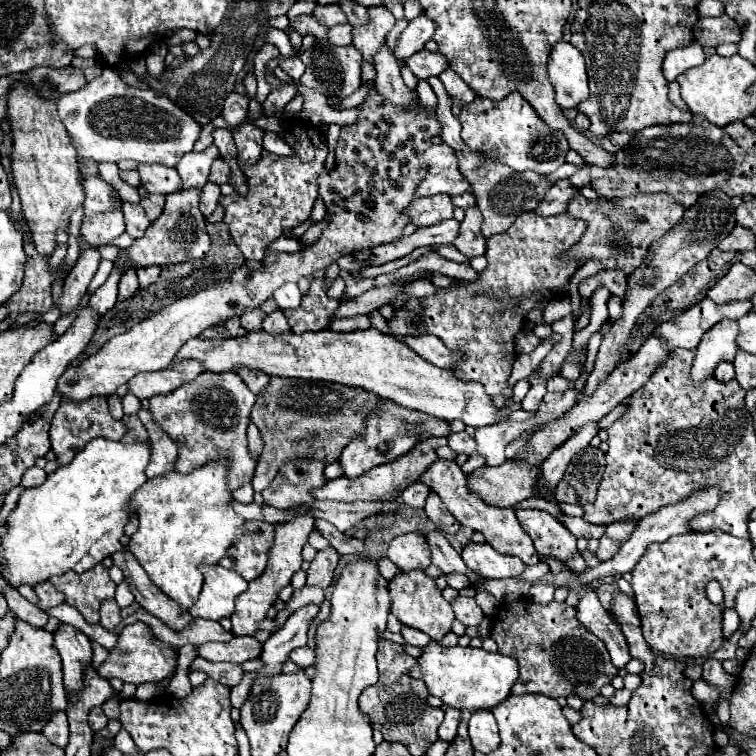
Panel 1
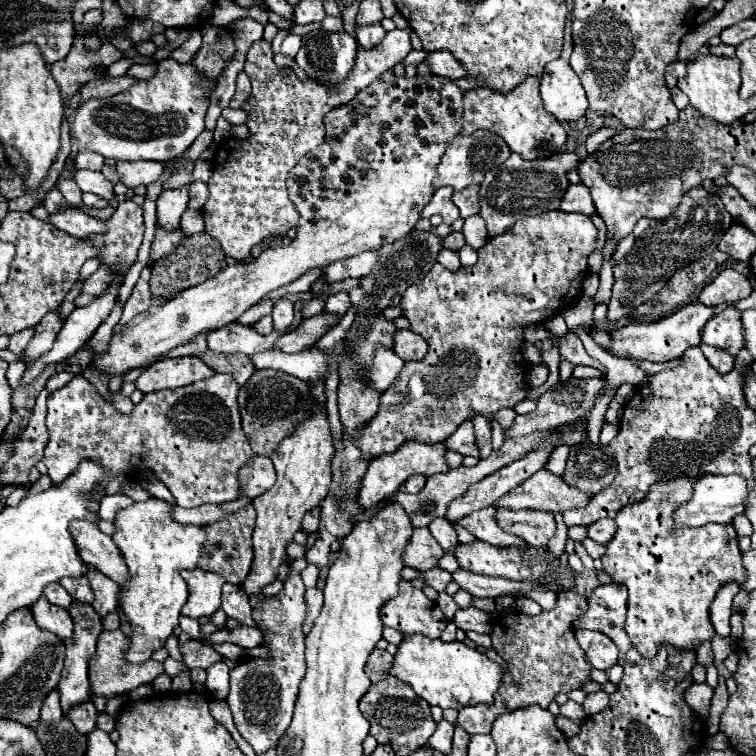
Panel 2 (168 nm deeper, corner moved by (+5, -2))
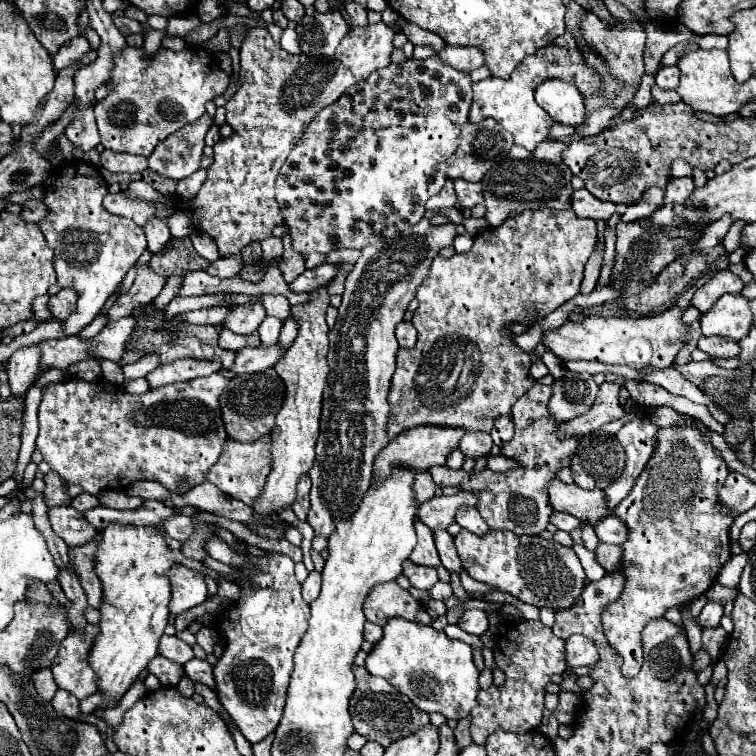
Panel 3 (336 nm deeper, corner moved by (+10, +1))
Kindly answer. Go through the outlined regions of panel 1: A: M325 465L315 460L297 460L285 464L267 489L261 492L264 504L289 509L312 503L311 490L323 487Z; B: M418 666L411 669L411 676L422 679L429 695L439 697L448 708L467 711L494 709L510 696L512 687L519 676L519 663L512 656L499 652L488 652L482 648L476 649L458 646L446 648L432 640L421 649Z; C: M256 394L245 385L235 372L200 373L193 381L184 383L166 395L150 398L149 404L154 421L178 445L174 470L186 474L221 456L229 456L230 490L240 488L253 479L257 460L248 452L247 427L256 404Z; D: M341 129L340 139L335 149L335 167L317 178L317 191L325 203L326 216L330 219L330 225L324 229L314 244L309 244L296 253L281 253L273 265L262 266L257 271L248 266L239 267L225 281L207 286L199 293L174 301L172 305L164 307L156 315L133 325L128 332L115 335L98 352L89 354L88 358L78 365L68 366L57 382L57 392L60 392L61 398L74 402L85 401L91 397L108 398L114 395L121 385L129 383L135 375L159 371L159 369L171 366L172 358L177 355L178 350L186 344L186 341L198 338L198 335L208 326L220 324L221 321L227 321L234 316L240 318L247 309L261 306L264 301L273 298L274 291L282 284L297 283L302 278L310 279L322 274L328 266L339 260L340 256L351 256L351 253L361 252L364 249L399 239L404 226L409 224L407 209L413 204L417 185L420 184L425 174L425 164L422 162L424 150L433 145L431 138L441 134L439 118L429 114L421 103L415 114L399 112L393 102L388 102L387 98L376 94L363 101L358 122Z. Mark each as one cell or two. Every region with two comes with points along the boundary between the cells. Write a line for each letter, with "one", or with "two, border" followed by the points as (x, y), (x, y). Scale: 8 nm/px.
A: one
B: one
C: one
D: one

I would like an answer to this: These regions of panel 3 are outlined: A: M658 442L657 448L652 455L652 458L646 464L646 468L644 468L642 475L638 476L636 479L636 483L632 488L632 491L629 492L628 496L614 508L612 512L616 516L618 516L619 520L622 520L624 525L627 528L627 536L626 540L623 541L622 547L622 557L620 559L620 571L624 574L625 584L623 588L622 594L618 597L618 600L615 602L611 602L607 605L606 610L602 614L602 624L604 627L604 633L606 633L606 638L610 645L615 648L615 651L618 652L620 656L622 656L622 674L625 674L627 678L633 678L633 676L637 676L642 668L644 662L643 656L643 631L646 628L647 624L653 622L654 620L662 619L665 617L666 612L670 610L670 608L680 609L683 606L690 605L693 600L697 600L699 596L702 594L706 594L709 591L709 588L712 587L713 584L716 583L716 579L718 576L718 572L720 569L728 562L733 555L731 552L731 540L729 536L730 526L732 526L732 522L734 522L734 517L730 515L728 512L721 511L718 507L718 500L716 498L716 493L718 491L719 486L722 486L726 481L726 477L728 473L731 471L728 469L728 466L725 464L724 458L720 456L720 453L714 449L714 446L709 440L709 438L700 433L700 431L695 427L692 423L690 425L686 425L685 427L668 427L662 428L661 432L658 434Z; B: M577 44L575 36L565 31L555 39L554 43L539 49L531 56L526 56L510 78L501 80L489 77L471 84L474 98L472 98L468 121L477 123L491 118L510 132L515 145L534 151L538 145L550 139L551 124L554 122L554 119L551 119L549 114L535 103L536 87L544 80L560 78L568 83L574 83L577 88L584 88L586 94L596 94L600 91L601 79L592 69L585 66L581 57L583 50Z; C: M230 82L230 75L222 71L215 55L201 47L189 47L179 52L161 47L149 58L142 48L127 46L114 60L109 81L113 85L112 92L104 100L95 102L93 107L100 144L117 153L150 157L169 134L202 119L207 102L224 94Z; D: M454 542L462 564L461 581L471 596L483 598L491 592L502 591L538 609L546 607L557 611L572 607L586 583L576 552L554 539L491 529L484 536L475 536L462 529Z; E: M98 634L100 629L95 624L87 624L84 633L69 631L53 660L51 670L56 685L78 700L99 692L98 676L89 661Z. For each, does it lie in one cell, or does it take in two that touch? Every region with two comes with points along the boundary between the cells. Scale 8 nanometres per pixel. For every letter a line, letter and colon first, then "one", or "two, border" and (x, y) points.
A: one
B: one
C: one
D: two, border (462, 569), (471, 577), (489, 583), (496, 590)
E: one

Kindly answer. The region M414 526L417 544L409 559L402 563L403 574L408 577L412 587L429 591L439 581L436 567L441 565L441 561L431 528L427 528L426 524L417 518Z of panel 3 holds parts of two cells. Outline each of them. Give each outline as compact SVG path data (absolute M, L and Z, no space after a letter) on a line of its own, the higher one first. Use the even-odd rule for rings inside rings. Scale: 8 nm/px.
M415 519L415 532L417 536L417 544L412 550L409 560L413 564L438 567L441 565L438 550L436 549L433 531L431 528L427 528L426 524L423 524L420 519Z
M406 559L402 563L403 574L410 580L411 586L419 590L429 591L438 582L438 570L436 567L413 564Z

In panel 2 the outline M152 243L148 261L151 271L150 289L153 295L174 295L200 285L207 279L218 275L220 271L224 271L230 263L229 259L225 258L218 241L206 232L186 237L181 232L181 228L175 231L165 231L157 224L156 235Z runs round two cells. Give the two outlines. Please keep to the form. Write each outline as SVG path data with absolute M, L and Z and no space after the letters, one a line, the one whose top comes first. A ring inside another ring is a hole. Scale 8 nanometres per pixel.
M156 225L156 235L153 245L151 246L151 252L149 256L149 265L155 263L159 259L165 257L166 255L171 255L171 253L178 250L179 246L185 240L186 235L181 232L181 228L175 231L165 231L160 225Z
M206 232L190 235L185 238L178 250L149 265L150 289L153 295L174 295L215 277L220 271L224 271L229 263L229 259L225 258L218 241L215 241L211 235Z

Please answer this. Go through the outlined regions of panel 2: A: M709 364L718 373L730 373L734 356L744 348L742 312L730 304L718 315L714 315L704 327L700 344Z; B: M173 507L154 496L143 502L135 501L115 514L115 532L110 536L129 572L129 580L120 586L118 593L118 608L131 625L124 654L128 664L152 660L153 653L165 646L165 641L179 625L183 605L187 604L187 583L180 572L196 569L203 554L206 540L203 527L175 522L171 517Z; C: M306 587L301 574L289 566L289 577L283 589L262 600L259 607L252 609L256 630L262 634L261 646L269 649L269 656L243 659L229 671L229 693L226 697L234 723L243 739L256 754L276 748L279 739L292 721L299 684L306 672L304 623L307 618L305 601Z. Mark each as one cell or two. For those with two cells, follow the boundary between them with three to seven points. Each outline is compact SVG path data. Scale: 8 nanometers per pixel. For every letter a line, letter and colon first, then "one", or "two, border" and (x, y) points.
A: two, border (702, 344), (724, 349), (733, 356)
B: one
C: one

